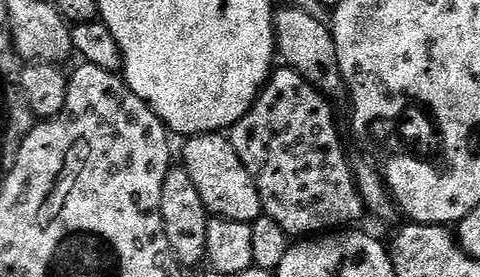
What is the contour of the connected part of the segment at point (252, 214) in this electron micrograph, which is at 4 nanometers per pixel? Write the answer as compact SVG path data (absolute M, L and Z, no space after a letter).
M206 132L204 136L188 137L184 144L185 173L191 178L191 182L195 182L195 190L199 190L199 196L214 217L253 224L263 216L259 190L251 174L247 174L239 154L235 154L228 135Z

